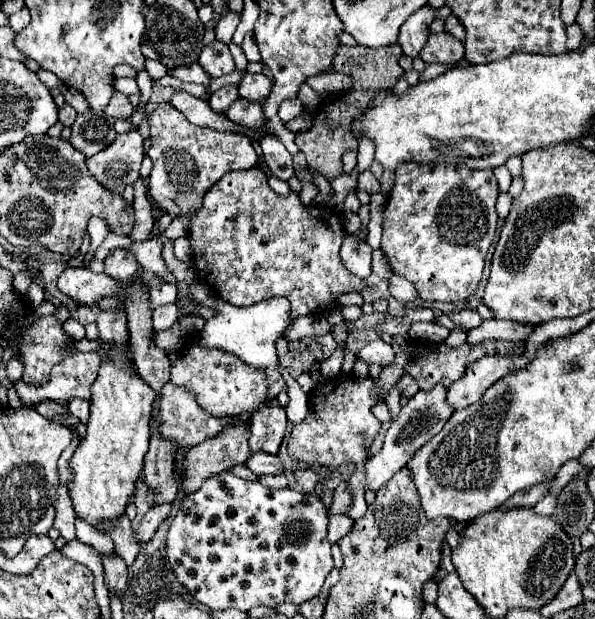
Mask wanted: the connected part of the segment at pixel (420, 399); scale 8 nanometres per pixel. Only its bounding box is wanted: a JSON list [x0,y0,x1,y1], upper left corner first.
[366,385,454,491]

